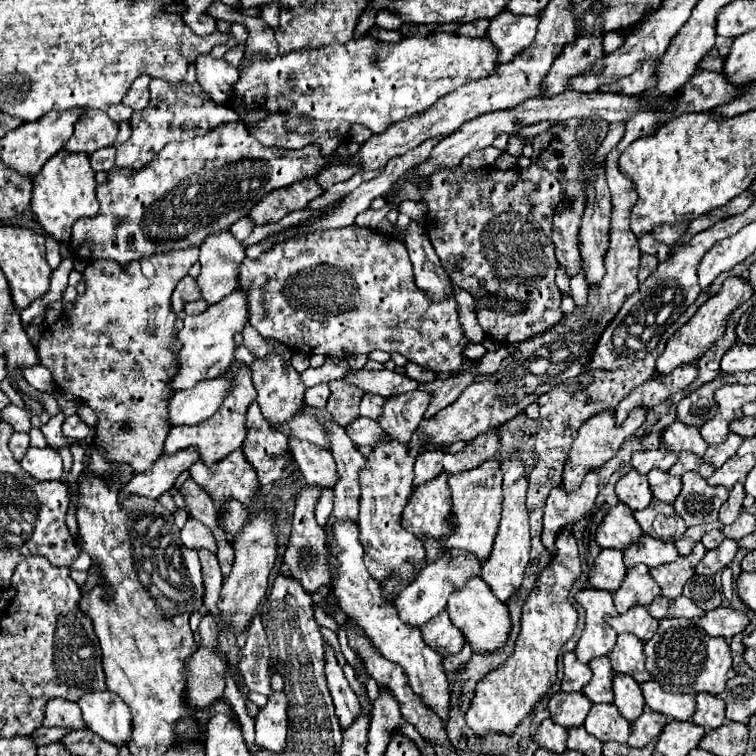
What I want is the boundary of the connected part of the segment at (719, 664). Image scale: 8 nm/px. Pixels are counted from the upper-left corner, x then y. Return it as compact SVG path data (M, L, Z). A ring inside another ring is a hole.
M663 618L649 642L645 642L647 670L651 676L673 694L719 694L725 688L727 672L731 670L731 648L723 638L713 638L687 618Z

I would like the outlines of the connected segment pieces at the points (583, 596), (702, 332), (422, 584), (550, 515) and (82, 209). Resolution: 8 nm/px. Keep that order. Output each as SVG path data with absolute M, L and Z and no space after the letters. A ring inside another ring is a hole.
M585 588L575 600L585 608L585 632L577 642L575 654L579 662L589 664L593 658L607 656L617 642L617 632L605 622L605 616L617 616L613 594L607 590Z
M729 276L725 282L723 282L723 288L719 290L717 296L709 298L699 310L697 314L687 322L683 324L673 336L671 340L667 342L665 346L665 352L657 358L657 372L659 374L669 374L673 372L677 366L683 366L683 364L689 364L689 362L695 362L699 360L723 334L725 334L725 328L727 328L727 318L731 316L731 312L741 306L743 302L747 302L753 294L753 288L749 286L747 280L743 278L737 278L737 276Z
M443 550L443 554L435 562L427 564L427 568L417 576L417 580L413 580L403 592L399 592L395 606L399 610L401 620L409 626L425 624L447 606L447 598L451 596L453 588L455 590L463 588L473 576L479 576L479 574L481 574L481 562L477 562L471 552Z
M597 470L589 472L575 492L563 492L561 486L553 488L547 496L547 506L543 514L543 546L547 552L555 554L555 538L561 530L571 530L571 526L581 520L595 504L597 498Z
M61 150L53 158L49 158L41 168L41 172L33 178L33 198L31 198L33 218L57 242L69 240L71 226L75 224L75 220L97 216L99 202L95 196L95 188L97 182L95 172L89 166L89 156Z

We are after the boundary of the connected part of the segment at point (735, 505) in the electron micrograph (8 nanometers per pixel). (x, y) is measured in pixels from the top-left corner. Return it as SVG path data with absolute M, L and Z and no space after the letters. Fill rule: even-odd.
M735 484L735 488L729 492L729 500L719 510L719 520L723 524L733 524L737 520L737 516L743 512L743 498L745 498L743 484Z

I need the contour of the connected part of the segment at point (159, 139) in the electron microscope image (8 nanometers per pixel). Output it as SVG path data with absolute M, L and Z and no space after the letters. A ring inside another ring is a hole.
M151 80L151 102L145 110L135 112L131 118L133 134L127 142L117 146L117 166L119 168L143 168L153 160L161 148L173 140L189 140L193 136L203 136L205 132L211 132L215 126L219 126L225 120L237 120L239 114L231 108L217 104L201 90L201 86L187 84L187 82L165 82L165 80ZM123 148L123 152L121 152Z

